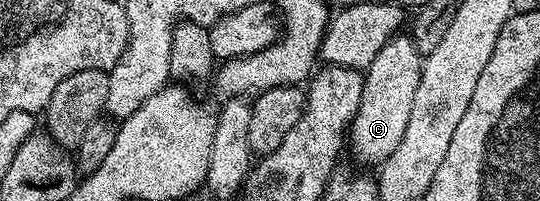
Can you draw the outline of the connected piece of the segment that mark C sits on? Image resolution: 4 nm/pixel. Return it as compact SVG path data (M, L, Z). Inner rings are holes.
M396 35L372 59L364 70L362 99L353 116L353 153L365 165L380 166L403 143L403 131L411 120L411 107L415 104L415 91L419 91L422 54L418 53L412 36Z

